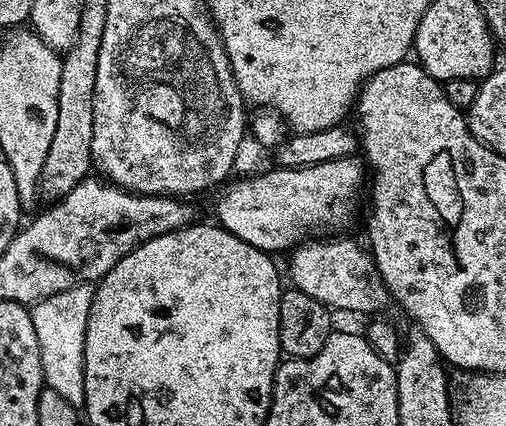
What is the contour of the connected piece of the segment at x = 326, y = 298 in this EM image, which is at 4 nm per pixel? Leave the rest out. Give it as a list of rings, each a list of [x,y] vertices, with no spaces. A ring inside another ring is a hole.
[[[317,237],[310,238],[308,241],[302,242],[293,248],[289,259],[289,275],[287,271],[287,279],[289,279],[294,288],[303,293],[307,293],[311,297],[315,297],[315,301],[325,304],[330,309],[341,311],[373,311],[369,313],[381,313],[385,306],[391,303],[391,296],[387,285],[383,281],[383,277],[379,273],[379,269],[375,265],[372,254],[364,246],[360,247],[353,239],[345,239],[349,237],[329,237],[333,239],[317,240]]]

